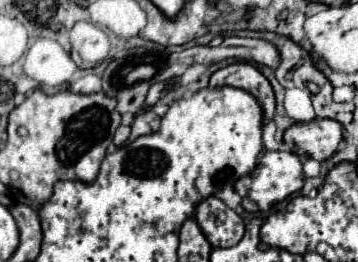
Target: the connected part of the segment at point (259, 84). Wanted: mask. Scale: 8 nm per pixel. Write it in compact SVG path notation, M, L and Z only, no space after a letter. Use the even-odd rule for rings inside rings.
M236 62L236 64L230 64L230 66L214 72L212 78L210 78L210 86L212 88L216 88L216 86L232 86L232 88L246 90L248 94L252 94L258 100L258 104L262 108L264 126L272 120L274 106L276 106L272 86L252 64Z

